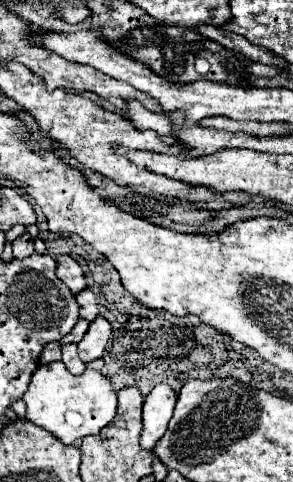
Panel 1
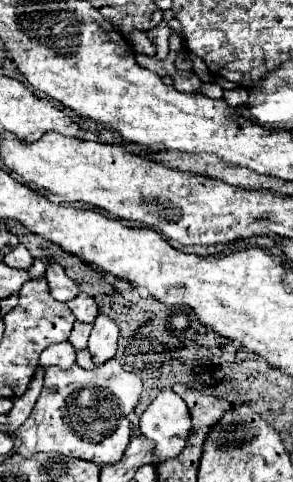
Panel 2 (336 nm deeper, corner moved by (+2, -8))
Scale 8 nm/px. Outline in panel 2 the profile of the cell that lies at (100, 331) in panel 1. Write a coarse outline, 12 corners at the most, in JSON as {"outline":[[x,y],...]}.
{"outline":[[96,316],[88,338],[96,366],[114,358],[120,330],[112,318]]}

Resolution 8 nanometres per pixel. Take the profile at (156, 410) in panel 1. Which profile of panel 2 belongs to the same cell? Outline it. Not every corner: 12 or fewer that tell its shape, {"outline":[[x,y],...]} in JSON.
{"outline":[[162,390],[140,430],[156,442],[156,462],[176,458],[192,432],[190,410]]}

